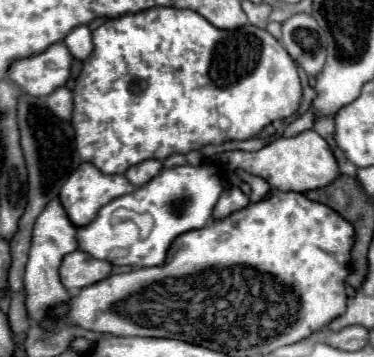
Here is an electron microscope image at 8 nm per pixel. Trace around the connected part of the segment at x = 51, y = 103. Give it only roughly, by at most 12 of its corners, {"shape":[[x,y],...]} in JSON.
{"shape":[[62,86],[46,98],[60,120],[72,118],[72,92]]}

